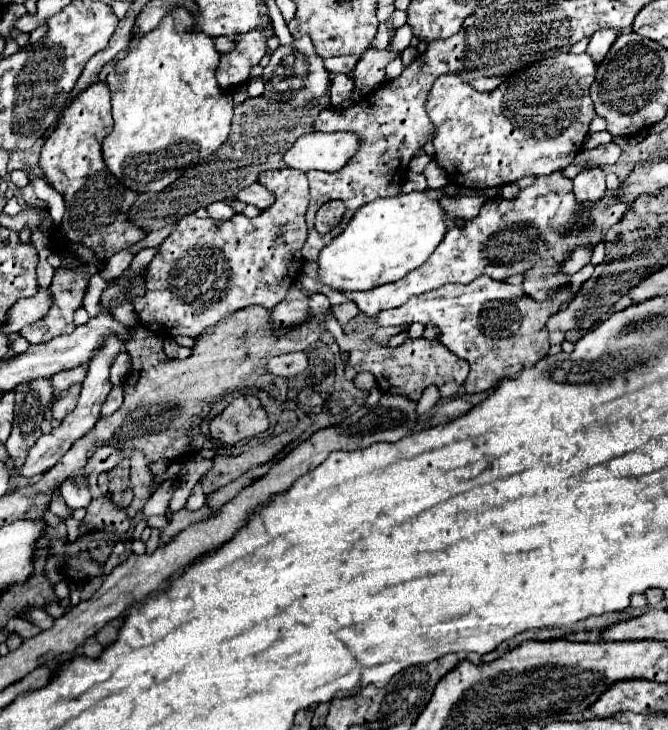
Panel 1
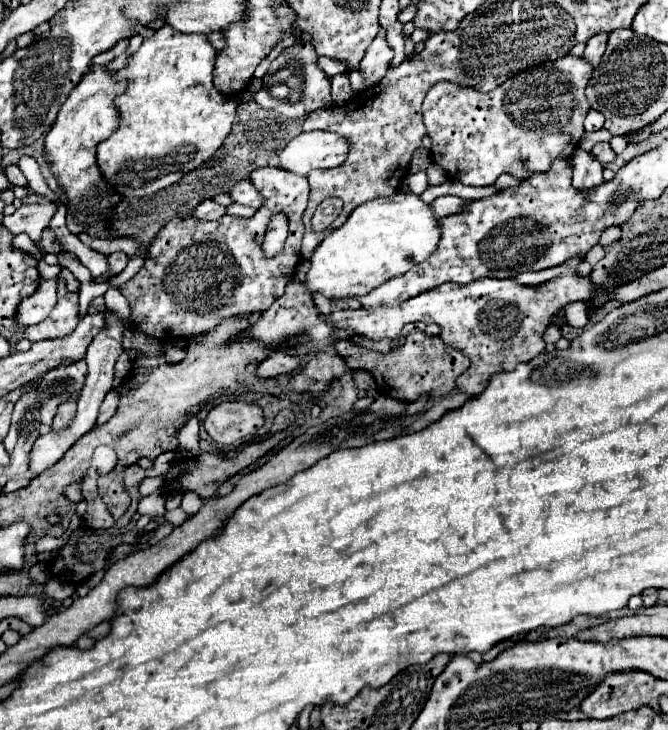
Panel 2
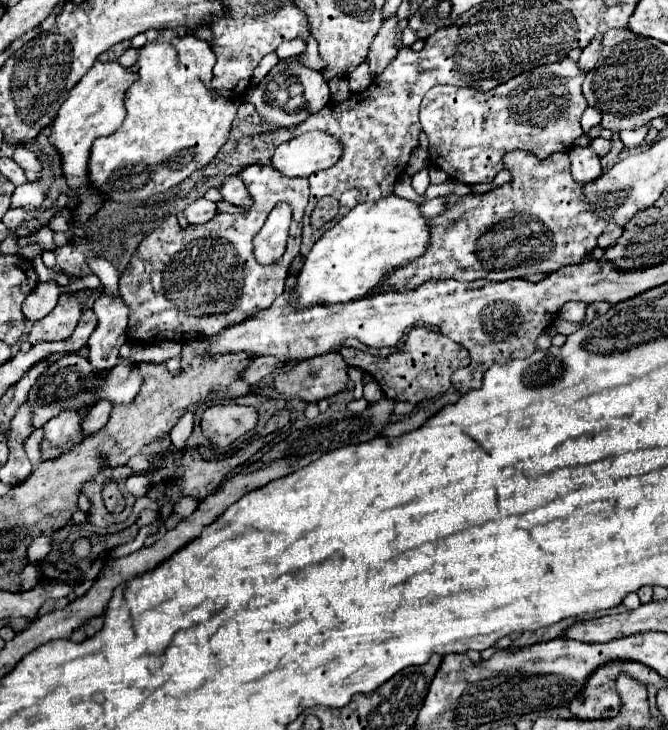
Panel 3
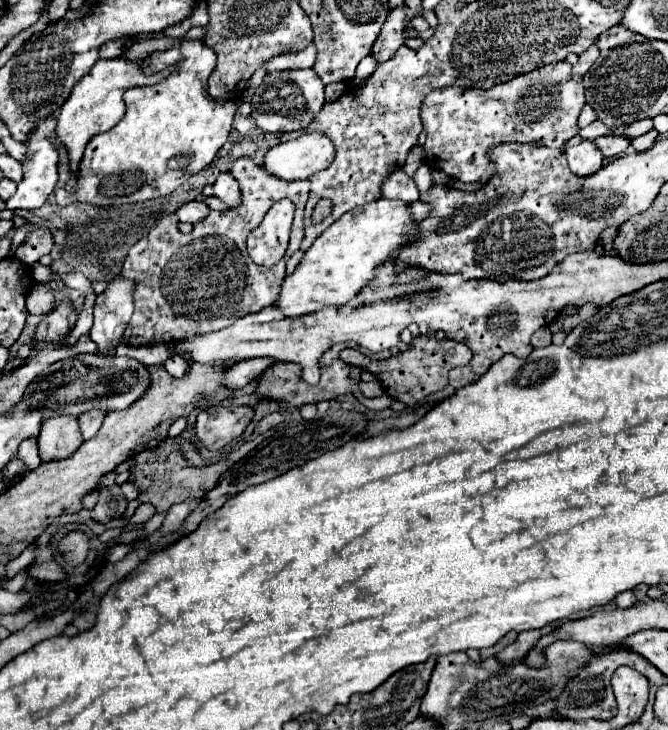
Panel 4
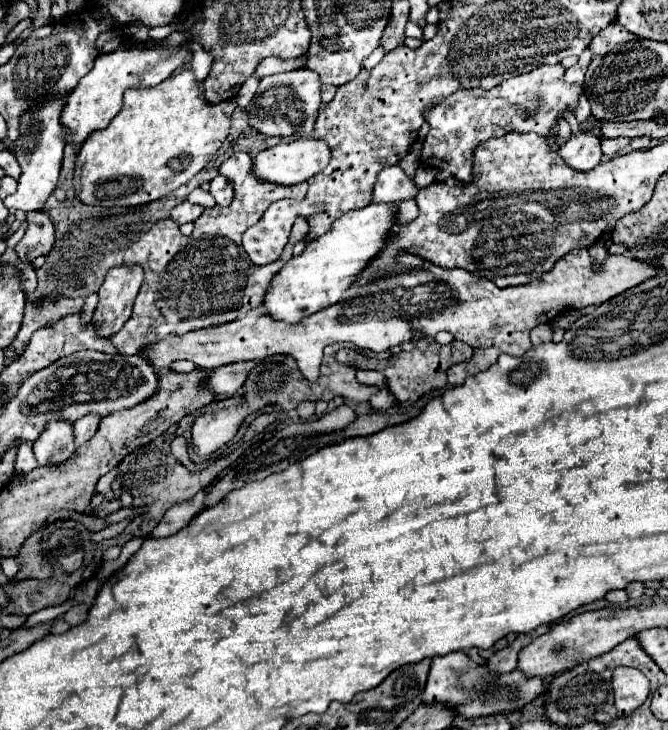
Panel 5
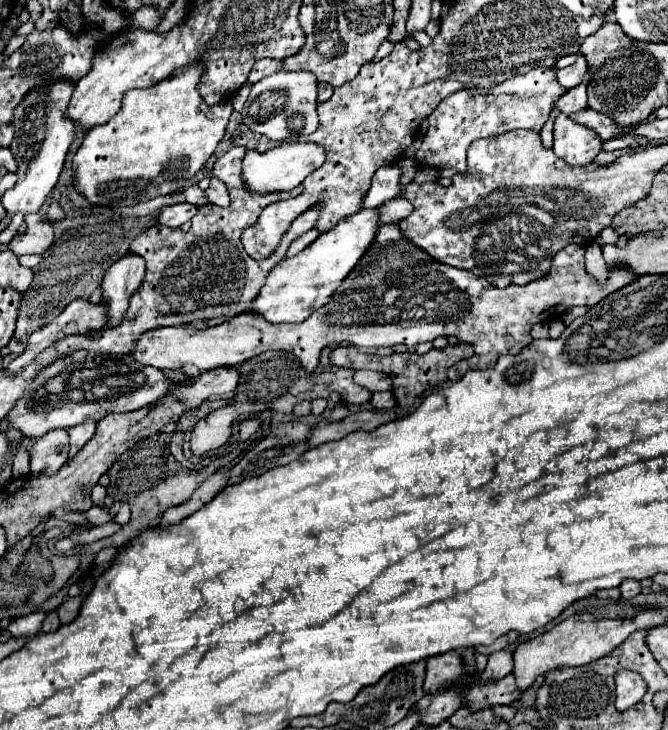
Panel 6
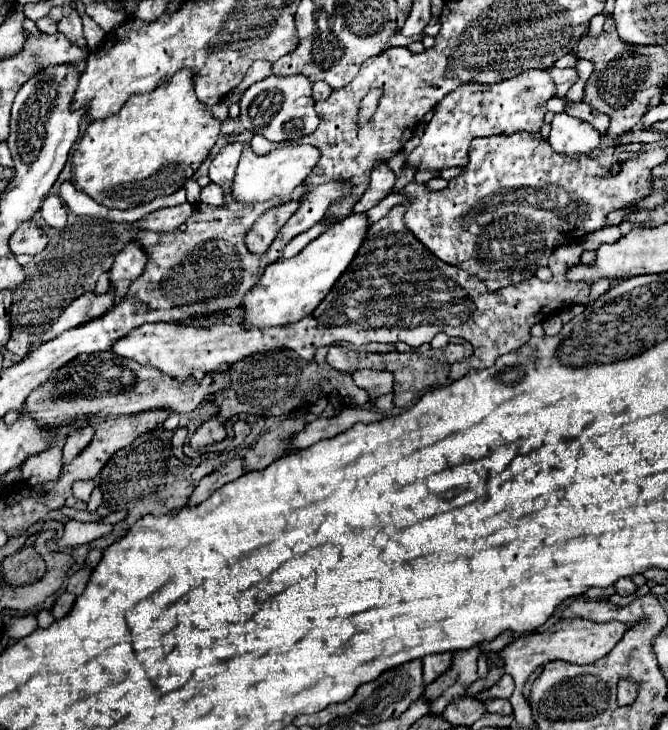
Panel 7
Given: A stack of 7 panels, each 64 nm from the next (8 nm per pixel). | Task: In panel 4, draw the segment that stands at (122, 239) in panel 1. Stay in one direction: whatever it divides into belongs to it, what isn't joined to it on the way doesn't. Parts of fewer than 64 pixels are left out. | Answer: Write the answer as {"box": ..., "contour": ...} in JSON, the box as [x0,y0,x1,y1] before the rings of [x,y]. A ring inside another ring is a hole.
{"box":[56,58,174,172],"contour":[[[110,58],[110,60],[96,60],[96,64],[92,66],[92,70],[74,86],[70,98],[64,102],[64,106],[60,108],[58,114],[58,128],[56,134],[58,138],[66,144],[68,154],[70,154],[70,168],[72,172],[76,172],[78,164],[80,164],[80,156],[84,154],[84,148],[88,144],[88,140],[100,132],[106,132],[108,128],[112,128],[120,116],[124,116],[124,100],[122,94],[128,88],[136,88],[136,86],[154,86],[158,82],[162,82],[174,68],[168,66],[160,72],[152,72],[146,74],[142,68],[144,60],[128,60],[128,58]]]}

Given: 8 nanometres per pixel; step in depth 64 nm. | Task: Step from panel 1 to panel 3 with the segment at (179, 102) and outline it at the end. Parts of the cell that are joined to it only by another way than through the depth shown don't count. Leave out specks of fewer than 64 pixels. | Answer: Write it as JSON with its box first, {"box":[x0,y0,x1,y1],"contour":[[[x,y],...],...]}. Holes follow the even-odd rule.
{"box":[88,30,241,202],"contour":[[[164,30],[156,40],[146,42],[140,50],[140,58],[130,68],[140,76],[136,84],[132,84],[124,96],[126,120],[122,126],[110,134],[96,138],[90,150],[88,160],[88,180],[92,188],[104,196],[106,202],[132,202],[146,200],[154,194],[168,192],[168,188],[178,186],[196,170],[204,168],[214,160],[218,150],[226,144],[232,126],[241,104],[236,100],[216,100],[212,92],[212,68],[216,64],[216,56],[212,46],[194,36],[178,38],[174,30]]]}

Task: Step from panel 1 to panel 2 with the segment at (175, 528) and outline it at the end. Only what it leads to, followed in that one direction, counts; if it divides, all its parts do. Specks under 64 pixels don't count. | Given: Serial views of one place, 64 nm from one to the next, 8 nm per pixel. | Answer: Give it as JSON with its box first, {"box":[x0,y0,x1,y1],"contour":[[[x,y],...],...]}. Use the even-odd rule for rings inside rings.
{"box":[164,508,191,527],"contour":[[[176,508],[175,510],[166,512],[164,517],[168,522],[176,527],[180,526],[180,524],[182,524],[191,516],[186,514],[181,508]]]}

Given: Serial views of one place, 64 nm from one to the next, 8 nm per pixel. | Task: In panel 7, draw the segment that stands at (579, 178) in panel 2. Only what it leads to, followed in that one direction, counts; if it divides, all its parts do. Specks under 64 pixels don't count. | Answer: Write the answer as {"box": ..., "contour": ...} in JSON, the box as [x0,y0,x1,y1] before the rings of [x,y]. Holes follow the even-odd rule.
{"box":[548,112,600,154],"contour":[[[560,112],[554,114],[548,142],[562,154],[590,154],[600,144],[600,134],[588,122]]]}

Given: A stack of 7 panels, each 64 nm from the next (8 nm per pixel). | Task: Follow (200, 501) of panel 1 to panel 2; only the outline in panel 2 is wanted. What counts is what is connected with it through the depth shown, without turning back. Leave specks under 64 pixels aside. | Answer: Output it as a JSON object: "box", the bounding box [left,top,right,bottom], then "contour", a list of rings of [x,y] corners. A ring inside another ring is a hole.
{"box":[180,494,202,514],"contour":[[[184,494],[184,498],[182,498],[182,504],[180,504],[180,508],[186,512],[186,514],[196,514],[198,512],[198,508],[202,506],[202,502],[200,502],[200,498],[196,496],[196,494]]]}

